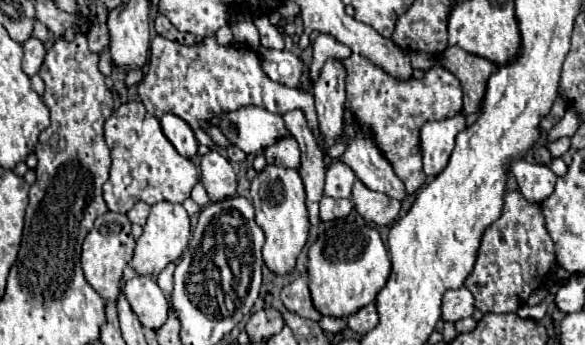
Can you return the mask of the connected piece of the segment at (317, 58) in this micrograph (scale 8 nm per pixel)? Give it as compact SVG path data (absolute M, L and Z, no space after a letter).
M319 33L311 45L313 45L313 61L311 61L311 67L309 67L311 83L315 83L319 79L319 73L321 73L323 63L327 59L339 59L339 57L349 57L351 55L351 49L345 47L343 43L339 43L329 33Z

